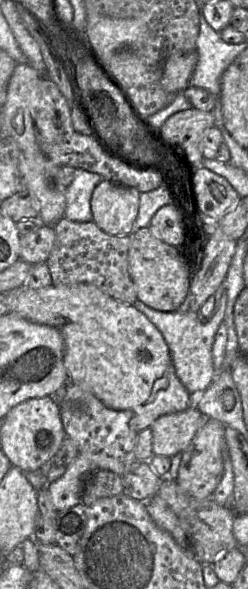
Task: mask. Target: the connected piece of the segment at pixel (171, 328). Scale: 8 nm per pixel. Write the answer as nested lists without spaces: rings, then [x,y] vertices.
[[[225,281],[214,293],[214,297],[215,308],[210,317],[201,317],[198,312],[180,311],[179,309],[173,312],[158,311],[148,307],[138,299],[132,304],[162,334],[171,353],[175,373],[192,396],[204,392],[214,380],[215,367],[212,358],[212,346],[216,332],[224,319],[227,301]]]

